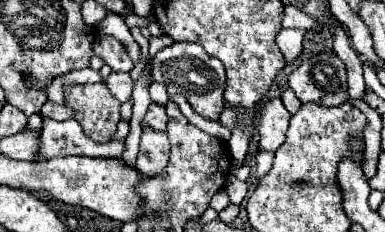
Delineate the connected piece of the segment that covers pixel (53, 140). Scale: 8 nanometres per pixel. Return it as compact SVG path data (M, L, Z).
M43 117L42 150L38 158L54 158L54 156L106 156L106 158L120 158L124 152L124 140L120 142L106 142L98 144L90 140L78 122L72 120L56 121Z

